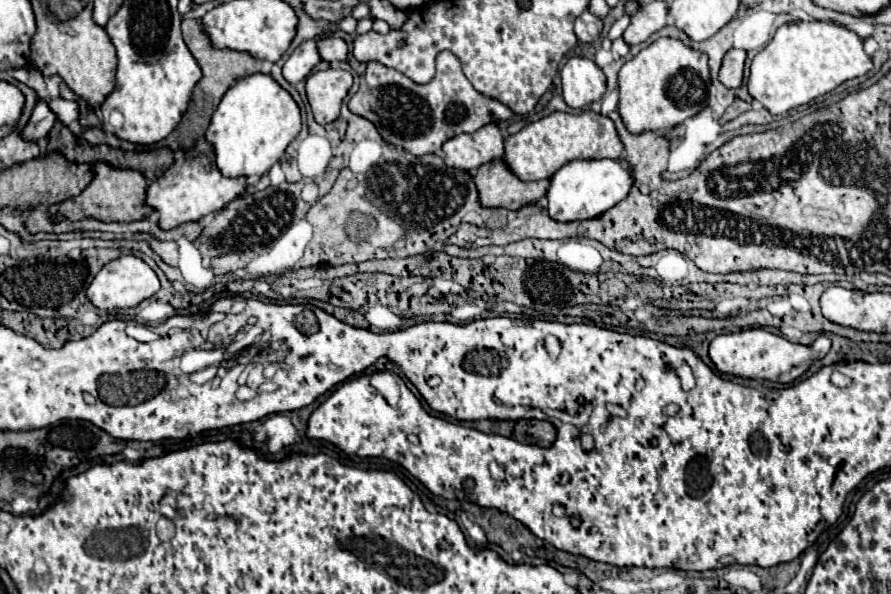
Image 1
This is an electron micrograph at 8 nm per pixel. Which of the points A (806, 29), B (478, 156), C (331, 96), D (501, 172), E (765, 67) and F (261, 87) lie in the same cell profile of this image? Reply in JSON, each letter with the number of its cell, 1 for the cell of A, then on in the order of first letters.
{"A":1,"B":2,"C":3,"D":4,"E":1,"F":5}

